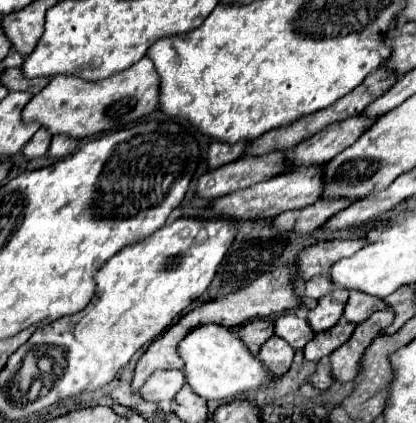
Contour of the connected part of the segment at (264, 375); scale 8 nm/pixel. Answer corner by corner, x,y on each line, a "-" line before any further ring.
219,324
195,328
189,336
185,336
179,342
179,356
185,364
183,374
187,384
195,394
199,394
205,400
233,400
235,394
257,390
273,378
263,368
263,364
257,362
255,356
251,356
245,344
241,344
241,338

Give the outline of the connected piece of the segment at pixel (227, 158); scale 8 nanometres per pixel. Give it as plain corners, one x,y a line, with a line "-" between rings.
213,142
209,146
209,152
207,152
207,164
209,164
209,168
217,168
217,166
229,164
233,160
239,160
239,156
243,156
243,152
245,152
247,146
249,146
249,142
237,142
237,144

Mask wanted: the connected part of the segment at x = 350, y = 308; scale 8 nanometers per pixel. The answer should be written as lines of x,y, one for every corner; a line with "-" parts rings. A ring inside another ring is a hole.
351,292
343,310
343,318
351,324
361,324
377,310
385,310
383,300
373,300
373,296
361,296
361,292

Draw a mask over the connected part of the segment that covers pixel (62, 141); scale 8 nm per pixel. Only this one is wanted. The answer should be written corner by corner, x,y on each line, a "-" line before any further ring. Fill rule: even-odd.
57,134
57,136
53,136
51,148
49,148
49,156
51,158
65,158
65,156
73,154
75,148
77,148
77,140
75,138
65,136
65,134

